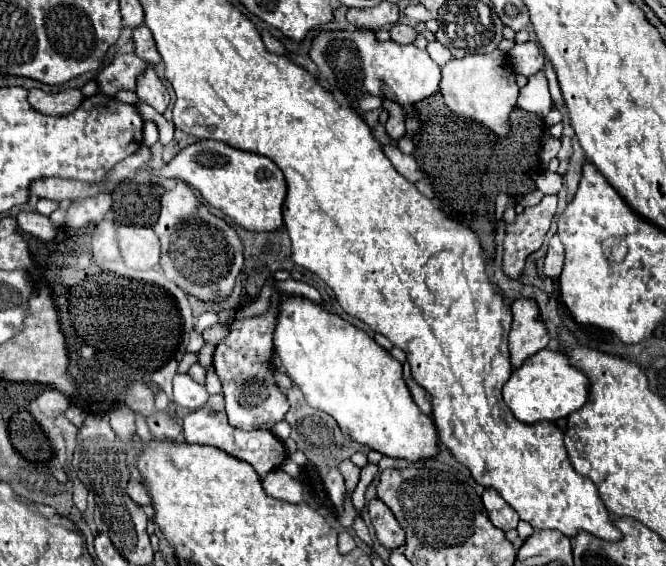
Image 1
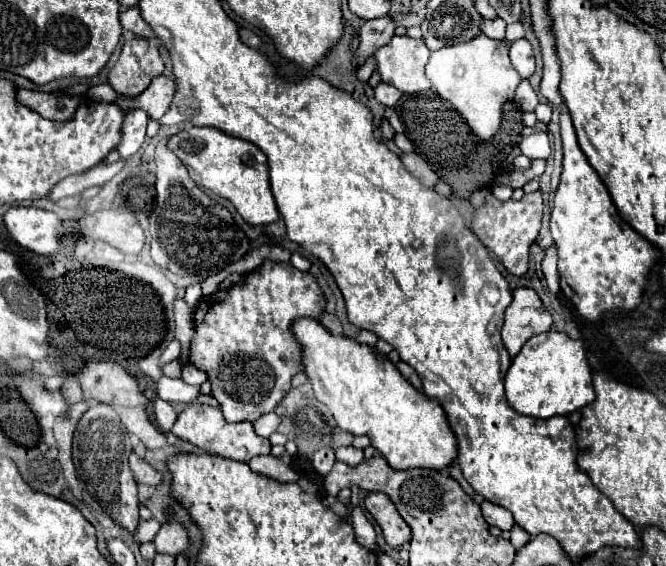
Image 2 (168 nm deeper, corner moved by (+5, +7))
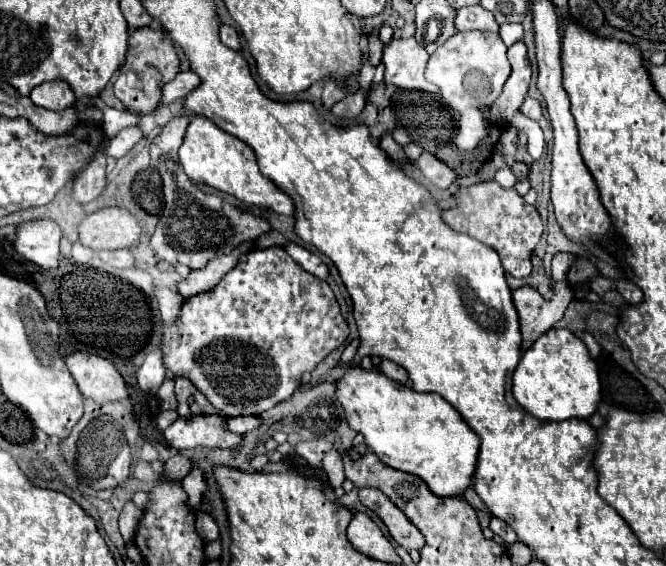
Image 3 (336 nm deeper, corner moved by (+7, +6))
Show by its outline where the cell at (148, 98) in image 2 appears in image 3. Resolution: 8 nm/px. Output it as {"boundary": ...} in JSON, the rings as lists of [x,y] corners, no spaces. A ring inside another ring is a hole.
{"boundary":[[[178,72],[176,78],[168,84],[164,84],[164,90],[162,90],[162,104],[170,104],[174,102],[176,98],[184,98],[192,88],[198,86],[198,76],[194,72]]]}

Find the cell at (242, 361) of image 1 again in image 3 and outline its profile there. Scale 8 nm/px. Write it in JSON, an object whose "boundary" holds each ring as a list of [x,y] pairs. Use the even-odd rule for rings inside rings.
{"boundary":[[[284,248],[250,250],[240,256],[234,270],[230,270],[222,282],[212,290],[184,300],[180,320],[164,328],[162,352],[164,364],[174,376],[184,376],[210,400],[210,404],[224,416],[258,416],[278,402],[288,400],[300,386],[304,372],[314,370],[326,354],[338,348],[348,338],[346,320],[340,314],[340,306],[330,286],[314,274],[302,270]]]}

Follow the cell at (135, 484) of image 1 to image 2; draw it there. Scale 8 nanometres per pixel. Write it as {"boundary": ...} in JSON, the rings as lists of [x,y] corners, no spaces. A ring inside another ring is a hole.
{"boundary":[[[136,453],[130,455],[130,467],[132,467],[132,473],[136,477],[136,481],[140,483],[146,483],[146,485],[158,485],[162,483],[162,473],[156,471],[154,467],[150,467],[146,461],[142,461]]]}

